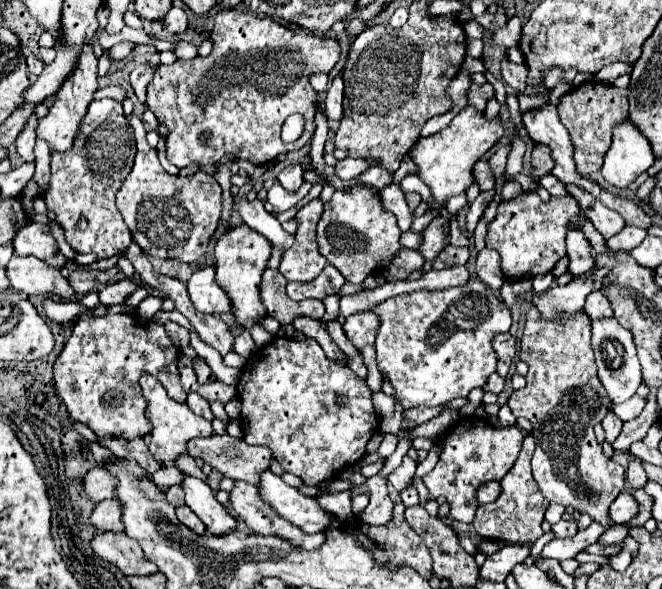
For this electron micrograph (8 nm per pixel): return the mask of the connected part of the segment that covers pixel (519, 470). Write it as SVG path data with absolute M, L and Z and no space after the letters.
M528 434L524 438L520 456L516 460L516 464L510 468L510 472L502 478L502 494L496 502L492 504L482 504L476 512L476 518L472 522L474 530L490 540L504 540L504 542L528 542L534 544L544 530L540 528L542 520L544 520L544 512L548 508L548 500L542 496L536 480L532 478L532 470L530 470L530 460L534 454L534 438Z

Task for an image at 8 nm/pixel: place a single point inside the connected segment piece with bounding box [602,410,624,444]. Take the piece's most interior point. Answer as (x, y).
(612, 424)

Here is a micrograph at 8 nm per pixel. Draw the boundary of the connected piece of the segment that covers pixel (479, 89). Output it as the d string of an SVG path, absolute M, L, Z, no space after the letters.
M472 84L470 92L468 92L468 104L478 108L478 110L484 110L486 108L486 100L494 96L494 90L490 84L484 84L484 86L478 86L478 84Z

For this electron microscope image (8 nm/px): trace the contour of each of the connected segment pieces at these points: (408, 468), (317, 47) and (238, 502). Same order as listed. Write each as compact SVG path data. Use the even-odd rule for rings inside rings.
M406 454L402 460L402 466L396 468L390 476L388 476L388 482L396 488L396 490L404 490L410 486L412 478L414 478L414 472L416 472L416 464L414 460L410 460L410 457Z
M224 8L214 18L212 36L214 50L210 56L196 56L192 60L176 60L170 66L160 66L148 86L148 108L156 118L168 126L170 134L166 138L168 160L186 168L190 164L206 166L218 162L224 154L232 154L238 160L250 160L254 164L270 164L280 154L290 150L300 150L316 130L316 108L320 104L320 94L310 86L312 72L332 72L340 60L340 44L336 38L314 36L300 28L290 28L274 18L260 18L254 12L242 12L234 8ZM298 112L306 120L306 130L296 148L280 140L282 124L288 116ZM208 134L206 140L202 136Z
M234 482L234 488L230 490L230 506L246 522L246 526L254 530L254 534L282 536L306 550L318 548L326 538L324 534L304 534L288 520L282 520L282 516L274 516L274 512L270 512L270 504L262 504L262 496L258 496L256 486L248 482Z

